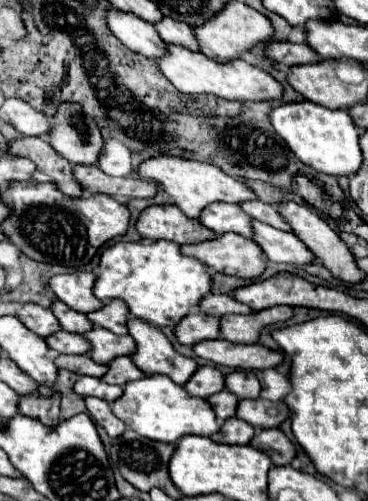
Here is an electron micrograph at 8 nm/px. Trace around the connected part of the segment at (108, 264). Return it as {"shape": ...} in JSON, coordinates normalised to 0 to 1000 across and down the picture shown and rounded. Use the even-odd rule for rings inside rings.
{"shape":[[[432,477],[410,489],[313,485],[274,505],[269,553],[253,569],[258,593],[274,601],[334,597],[356,629],[432,653],[470,653],[503,633],[546,593],[573,585],[573,549],[557,545],[552,525],[486,505],[486,489]]]}

